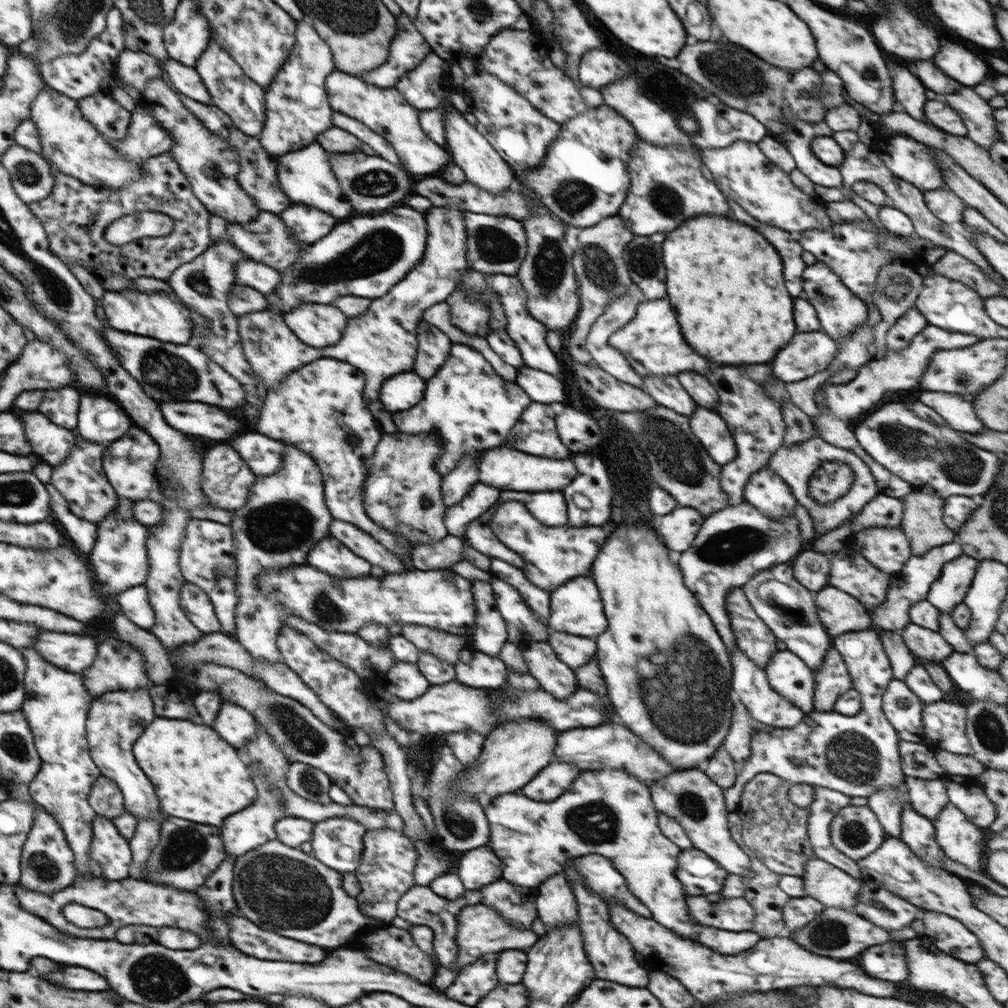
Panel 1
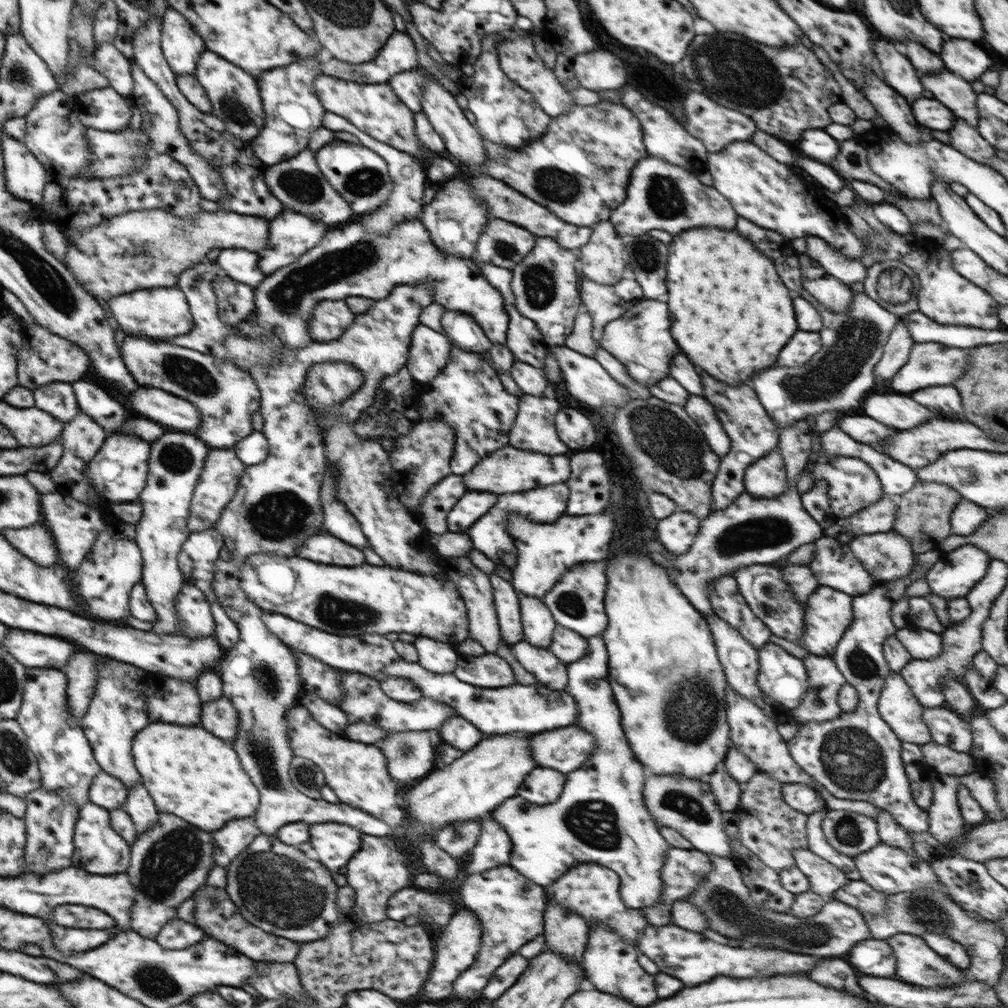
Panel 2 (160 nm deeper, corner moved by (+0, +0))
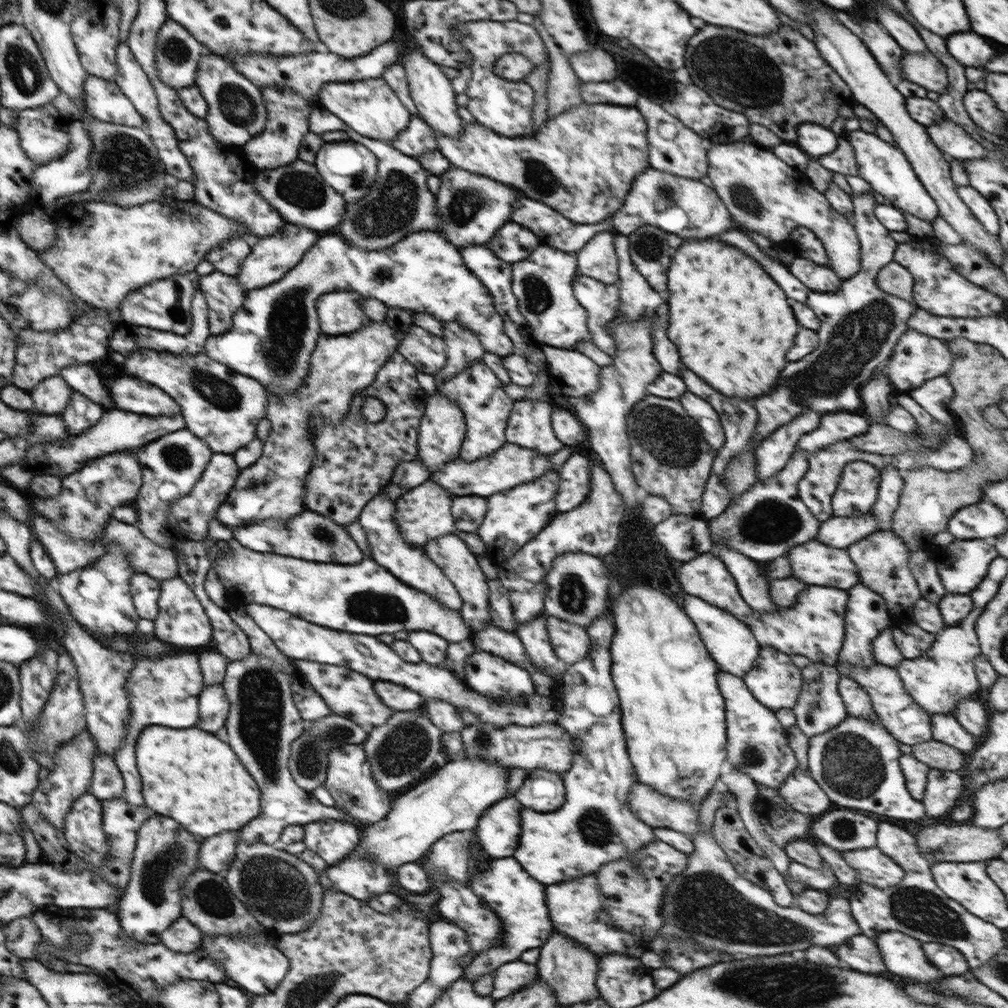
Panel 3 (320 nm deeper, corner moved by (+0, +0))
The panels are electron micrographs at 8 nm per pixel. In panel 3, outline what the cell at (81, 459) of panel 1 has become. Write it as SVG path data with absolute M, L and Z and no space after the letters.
M72 389L71 392L62 416L65 420L64 424L68 424L68 434L78 436L78 434L86 432L88 428L92 428L105 410L87 396L76 394L77 390Z

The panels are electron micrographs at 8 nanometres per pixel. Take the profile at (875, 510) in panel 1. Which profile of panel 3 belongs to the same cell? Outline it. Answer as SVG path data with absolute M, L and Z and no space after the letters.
M871 512L852 517L833 516L821 523L816 540L834 548L847 549L878 530L879 524Z

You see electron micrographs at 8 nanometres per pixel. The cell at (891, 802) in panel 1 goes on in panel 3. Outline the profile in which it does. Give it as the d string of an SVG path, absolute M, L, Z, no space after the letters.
M884 821L878 825L876 847L902 868L904 878L888 888L876 888L862 882L857 884L849 904L854 921L860 926L860 934L876 938L880 932L898 930L920 942L948 944L966 956L970 968L980 968L982 964L986 966L986 962L1006 946L1004 930L970 914L938 888L931 873L931 864L921 855L914 835Z

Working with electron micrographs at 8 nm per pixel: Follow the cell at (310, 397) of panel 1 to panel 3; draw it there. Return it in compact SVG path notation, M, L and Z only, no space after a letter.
M380 490L378 495L372 498L358 515L357 521L365 530L369 542L370 558L404 584L433 596L450 610L459 611L463 606L463 600L450 579L440 571L440 568L436 567L436 564L428 559L424 554L422 545L406 542L399 533L399 528L397 528L393 517L395 507L396 501L388 499L384 490Z

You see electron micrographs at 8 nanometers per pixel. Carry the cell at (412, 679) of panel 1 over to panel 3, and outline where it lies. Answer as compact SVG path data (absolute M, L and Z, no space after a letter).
M380 681L373 687L382 702L394 711L419 710L425 702L423 696L398 684Z

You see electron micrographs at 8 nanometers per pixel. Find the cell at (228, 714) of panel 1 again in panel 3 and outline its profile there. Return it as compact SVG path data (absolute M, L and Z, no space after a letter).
M221 684L204 685L198 696L200 704L200 724L198 728L206 732L218 732L224 728L228 718L230 701Z

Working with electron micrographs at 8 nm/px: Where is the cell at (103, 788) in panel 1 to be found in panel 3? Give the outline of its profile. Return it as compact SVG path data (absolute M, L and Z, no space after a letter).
M108 755L95 758L95 776L93 776L90 792L101 801L120 799L126 794L126 782L115 759Z

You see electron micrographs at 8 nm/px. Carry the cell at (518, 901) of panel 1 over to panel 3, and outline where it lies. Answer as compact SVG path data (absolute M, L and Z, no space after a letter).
M512 856L489 861L484 869L480 870L468 882L472 889L492 912L496 912L502 922L502 941L484 952L476 953L474 960L464 970L464 978L468 982L476 982L478 976L493 974L501 964L518 960L523 952L532 948L541 948L552 936L553 925L546 905L545 885L534 880L524 867Z

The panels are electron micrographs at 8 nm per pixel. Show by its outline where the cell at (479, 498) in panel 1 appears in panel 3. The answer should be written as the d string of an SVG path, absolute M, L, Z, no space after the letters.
M460 496L452 500L451 513L457 531L476 533L488 509L486 497Z

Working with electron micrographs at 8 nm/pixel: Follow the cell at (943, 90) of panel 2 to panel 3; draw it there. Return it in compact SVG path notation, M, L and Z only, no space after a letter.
M904 54L902 62L900 62L900 70L904 74L906 80L916 82L920 86L924 86L926 90L934 90L934 92L944 92L948 86L948 76L944 66L930 54Z

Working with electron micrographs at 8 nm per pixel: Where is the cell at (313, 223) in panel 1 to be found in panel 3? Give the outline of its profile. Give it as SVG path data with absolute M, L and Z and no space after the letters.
M286 222L280 229L280 233L254 240L251 244L251 251L241 262L240 270L235 277L246 292L278 282L302 260L304 253L317 242L316 236L318 234L308 228Z

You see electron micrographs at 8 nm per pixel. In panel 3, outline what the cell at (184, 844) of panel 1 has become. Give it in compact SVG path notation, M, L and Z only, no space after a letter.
M152 816L143 823L133 856L131 880L115 913L128 937L148 945L159 944L162 932L182 917L181 884L193 872L200 870L198 850L200 844L190 832L180 828L176 820L166 816Z

